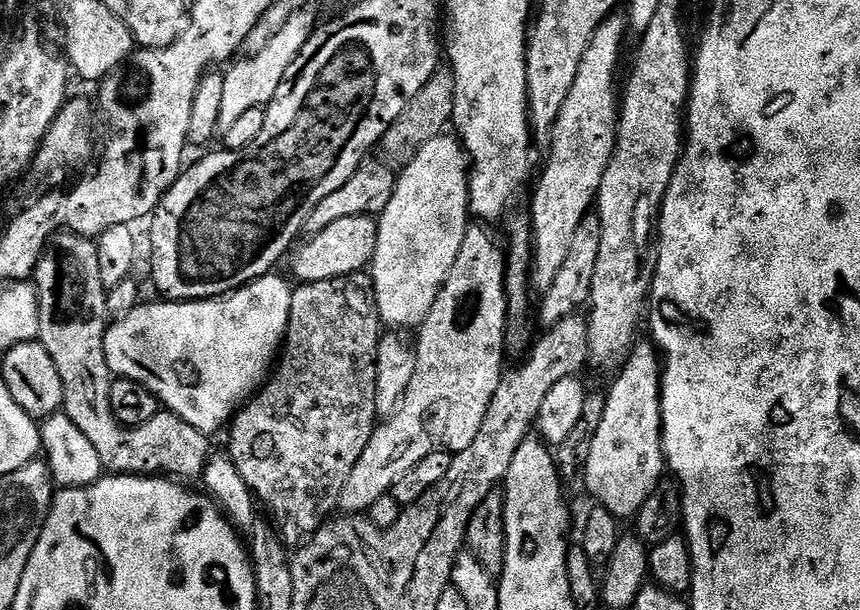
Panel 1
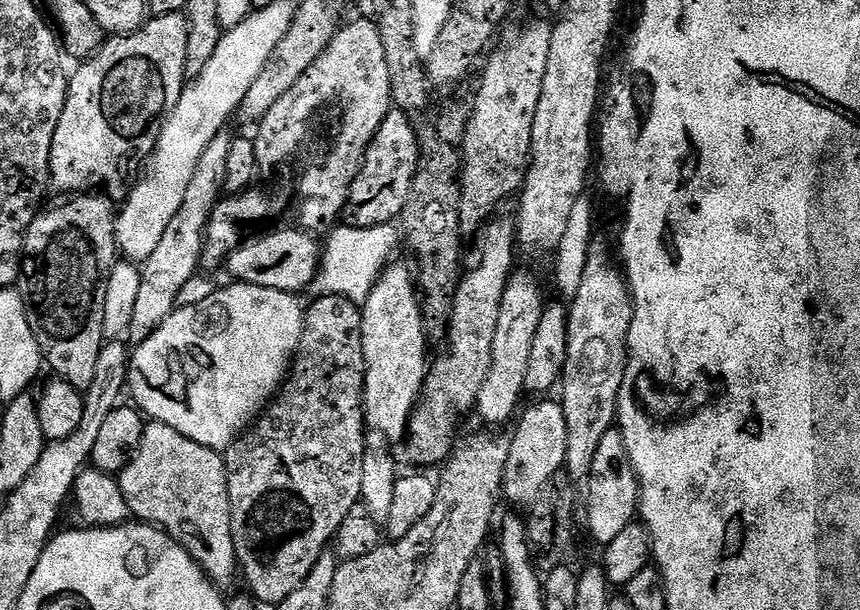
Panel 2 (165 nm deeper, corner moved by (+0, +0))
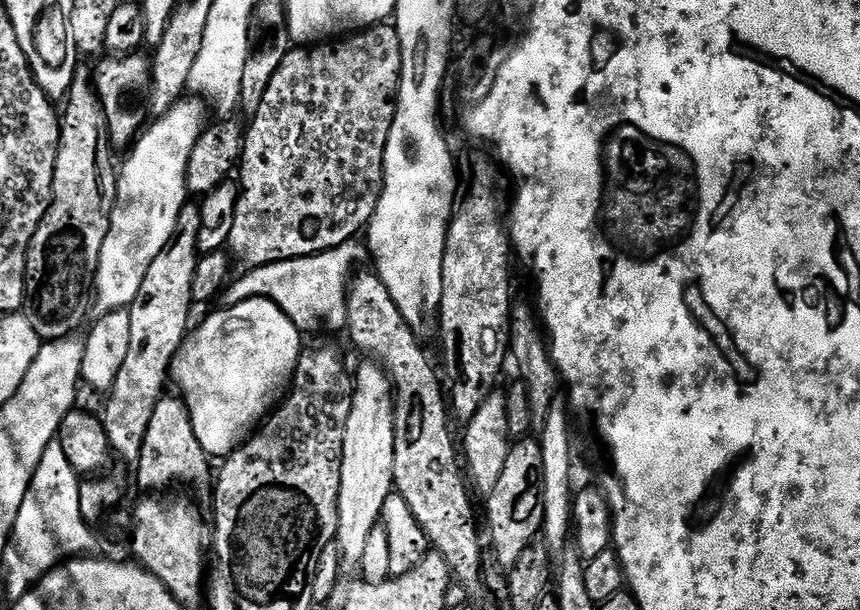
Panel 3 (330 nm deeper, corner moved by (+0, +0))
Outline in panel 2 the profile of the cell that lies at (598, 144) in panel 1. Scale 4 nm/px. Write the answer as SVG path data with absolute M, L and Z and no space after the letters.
M513 271L502 294L502 306L498 310L498 330L494 330L490 374L486 374L482 390L478 390L478 402L475 406L475 411L480 412L481 418L488 424L504 424L508 419L511 421L521 407L520 396L525 395L524 383L526 370L530 366L530 349L538 330L538 322L542 322L545 303L546 297L535 274Z

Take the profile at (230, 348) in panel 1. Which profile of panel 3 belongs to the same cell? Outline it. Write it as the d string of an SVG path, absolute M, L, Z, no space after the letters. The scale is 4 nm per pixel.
M250 297L233 308L221 307L219 311L210 313L185 336L184 344L172 359L170 380L173 385L176 383L175 391L188 408L190 422L198 442L202 442L202 450L212 458L227 458L257 431L270 410L277 407L282 393L296 374L296 364L302 351L302 333L291 318L266 297Z

